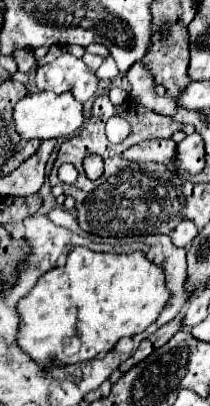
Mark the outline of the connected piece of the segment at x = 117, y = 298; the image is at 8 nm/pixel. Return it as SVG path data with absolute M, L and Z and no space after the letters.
M73 248L63 268L53 268L43 274L33 290L17 302L17 346L43 368L79 364L89 358L97 358L99 354L107 354L123 336L141 334L151 322L155 322L167 300L169 292L165 288L165 274L161 266L149 262L141 252L99 254L89 248Z

